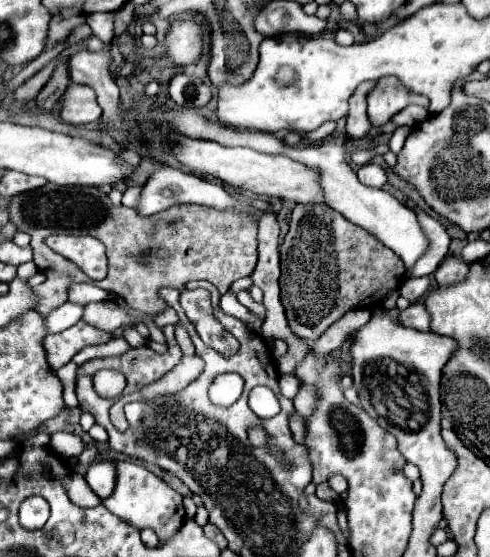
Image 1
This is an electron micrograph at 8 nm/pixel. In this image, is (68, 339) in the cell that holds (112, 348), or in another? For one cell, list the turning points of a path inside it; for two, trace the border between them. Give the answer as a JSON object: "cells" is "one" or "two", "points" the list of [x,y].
{"cells":"two","points":[[72,361],[72,358],[78,352],[81,352],[84,348],[93,345],[105,344],[107,341],[113,339],[113,337]]}

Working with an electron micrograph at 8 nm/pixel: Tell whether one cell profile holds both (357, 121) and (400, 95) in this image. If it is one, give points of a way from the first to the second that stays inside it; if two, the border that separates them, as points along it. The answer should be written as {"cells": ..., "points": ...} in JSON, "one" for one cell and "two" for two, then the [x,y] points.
{"cells":"two","points":[[371,127],[367,115],[366,100],[368,92],[375,88],[376,81]]}

